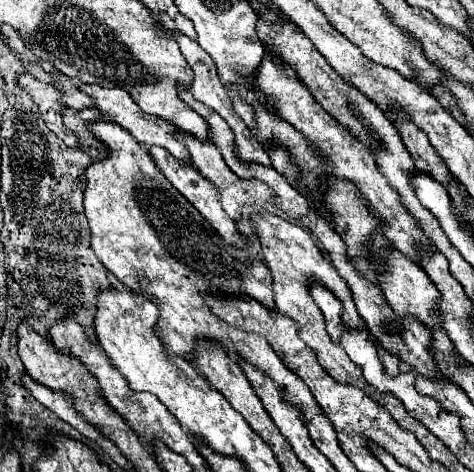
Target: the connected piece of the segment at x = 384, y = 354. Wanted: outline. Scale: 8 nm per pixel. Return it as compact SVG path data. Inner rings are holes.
M379 347L379 355L381 355L381 361L383 361L383 365L385 365L385 369L389 371L389 373L397 373L399 371L399 359L395 357L395 355L391 355L389 351L385 351L383 347Z

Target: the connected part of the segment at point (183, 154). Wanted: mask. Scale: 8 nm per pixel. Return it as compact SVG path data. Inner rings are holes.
M81 83L79 87L81 87L83 93L87 93L89 97L95 99L93 105L95 105L95 109L97 109L103 117L107 117L109 121L113 121L113 123L121 125L123 129L127 129L127 131L129 131L133 137L137 137L137 141L141 141L145 147L151 147L151 145L165 147L165 149L167 149L169 153L173 153L173 157L177 157L179 161L191 163L185 145L181 145L181 141L177 141L177 139L173 137L175 127L173 127L171 123L167 123L165 119L157 117L157 115L149 115L149 113L141 111L141 107L131 99L131 95L129 95L125 89L121 89L121 87L105 89L105 87L99 87L99 85L83 85L83 83Z

